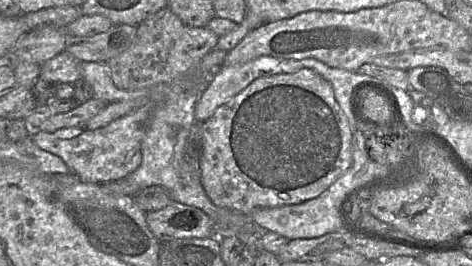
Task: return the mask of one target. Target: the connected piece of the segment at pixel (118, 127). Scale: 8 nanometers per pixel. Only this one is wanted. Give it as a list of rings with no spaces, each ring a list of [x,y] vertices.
[[[149,97],[107,104],[96,116],[77,126],[54,132],[38,130],[32,140],[39,148],[60,157],[84,182],[104,184],[120,180],[142,163],[141,143],[153,109],[154,103]]]

